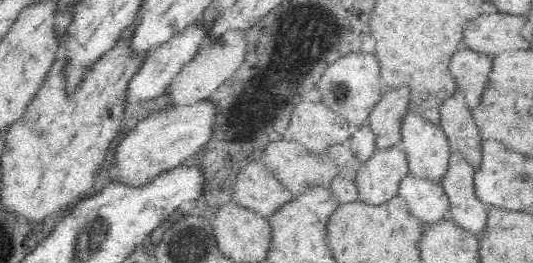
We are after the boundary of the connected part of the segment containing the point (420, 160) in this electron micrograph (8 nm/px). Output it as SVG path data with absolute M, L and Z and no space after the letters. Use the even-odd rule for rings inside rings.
M407 112L400 124L399 145L406 156L408 173L440 180L445 174L453 150L442 126L418 114Z

